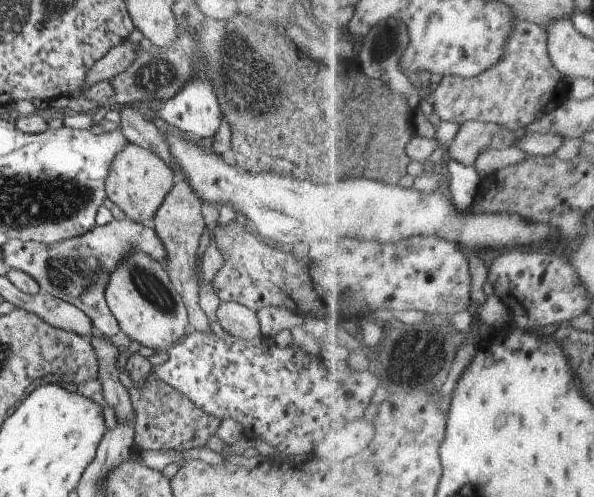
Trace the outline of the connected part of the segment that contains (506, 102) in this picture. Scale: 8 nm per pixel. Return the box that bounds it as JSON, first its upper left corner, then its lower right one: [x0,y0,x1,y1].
[432,21,571,133]

